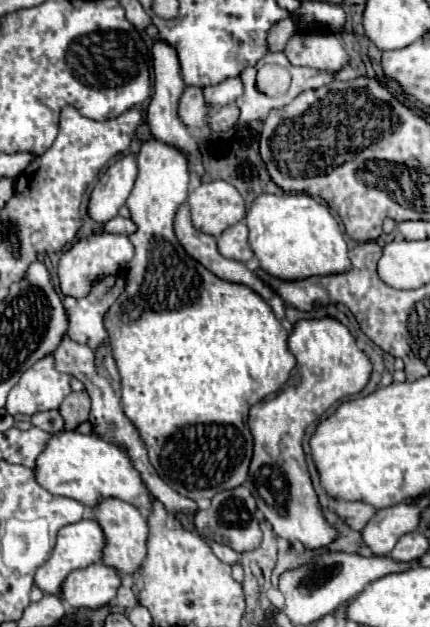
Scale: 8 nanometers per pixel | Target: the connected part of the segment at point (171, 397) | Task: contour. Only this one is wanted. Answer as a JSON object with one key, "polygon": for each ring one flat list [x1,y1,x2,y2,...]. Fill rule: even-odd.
{"polygon":[[152,139,142,143,136,161,138,177,126,199,130,217,138,225,138,231,128,237,136,255,126,267,128,287,104,317,122,377,122,409,138,427,150,463,160,479,188,499,212,499,216,493,234,489,246,481,254,447,252,433,246,425,248,409,290,379,296,357,288,349,286,329,260,295,244,285,222,281,192,259,178,243,172,221,176,209,188,197,188,157]]}

